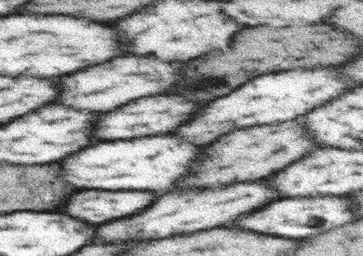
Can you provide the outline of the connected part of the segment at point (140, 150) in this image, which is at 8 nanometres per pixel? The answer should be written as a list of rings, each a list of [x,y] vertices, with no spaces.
[[[176,136],[100,142],[60,160],[60,176],[66,184],[84,190],[170,190],[186,176],[190,162],[200,158],[200,150],[182,140],[178,144]]]

